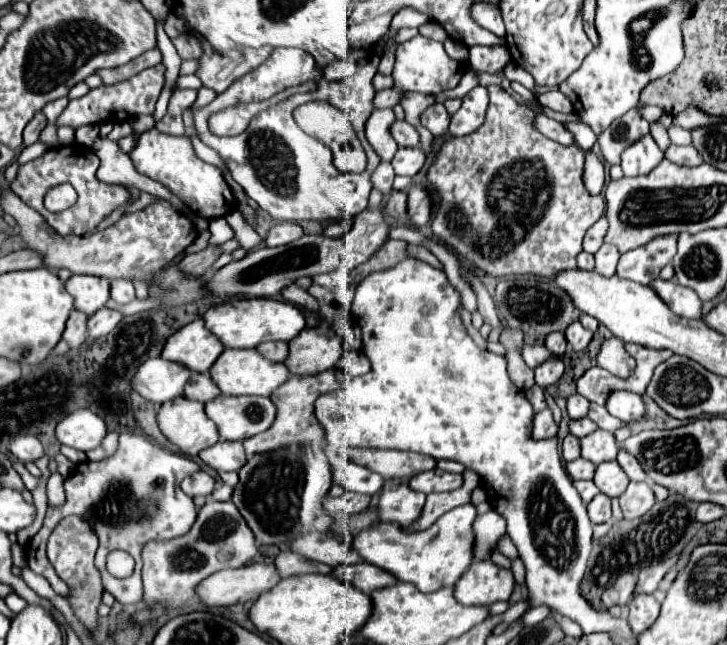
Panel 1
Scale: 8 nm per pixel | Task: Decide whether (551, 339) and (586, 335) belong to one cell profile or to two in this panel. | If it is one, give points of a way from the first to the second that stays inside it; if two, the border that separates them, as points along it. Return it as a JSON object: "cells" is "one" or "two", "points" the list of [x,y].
{"cells":"two","points":[[563,332],[567,340],[569,350]]}

